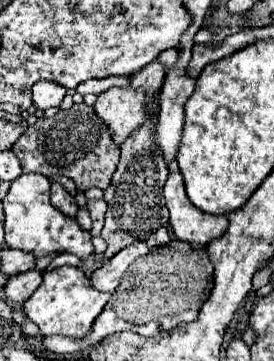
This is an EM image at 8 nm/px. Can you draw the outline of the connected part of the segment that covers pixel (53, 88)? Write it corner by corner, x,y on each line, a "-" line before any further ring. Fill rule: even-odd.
39,81
33,85
33,105
41,111
49,107
59,107
67,89
61,85
51,85
51,81

